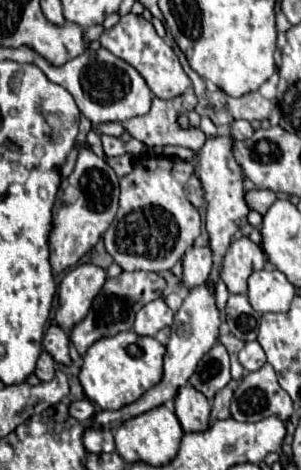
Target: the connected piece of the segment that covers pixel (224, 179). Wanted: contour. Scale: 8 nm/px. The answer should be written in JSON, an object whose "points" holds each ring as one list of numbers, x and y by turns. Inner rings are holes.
{"points":[[215,136,209,138,203,148,199,150,199,180,205,190,205,204,207,204,207,218,205,218,205,228,211,236,211,248,213,248,213,260,215,266,211,270,209,280,217,282,219,278,219,264,227,252,227,246,231,242,231,236,245,224,245,216,249,212,245,204,245,190,243,190,243,172,241,166,233,160,233,140,229,136]]}

